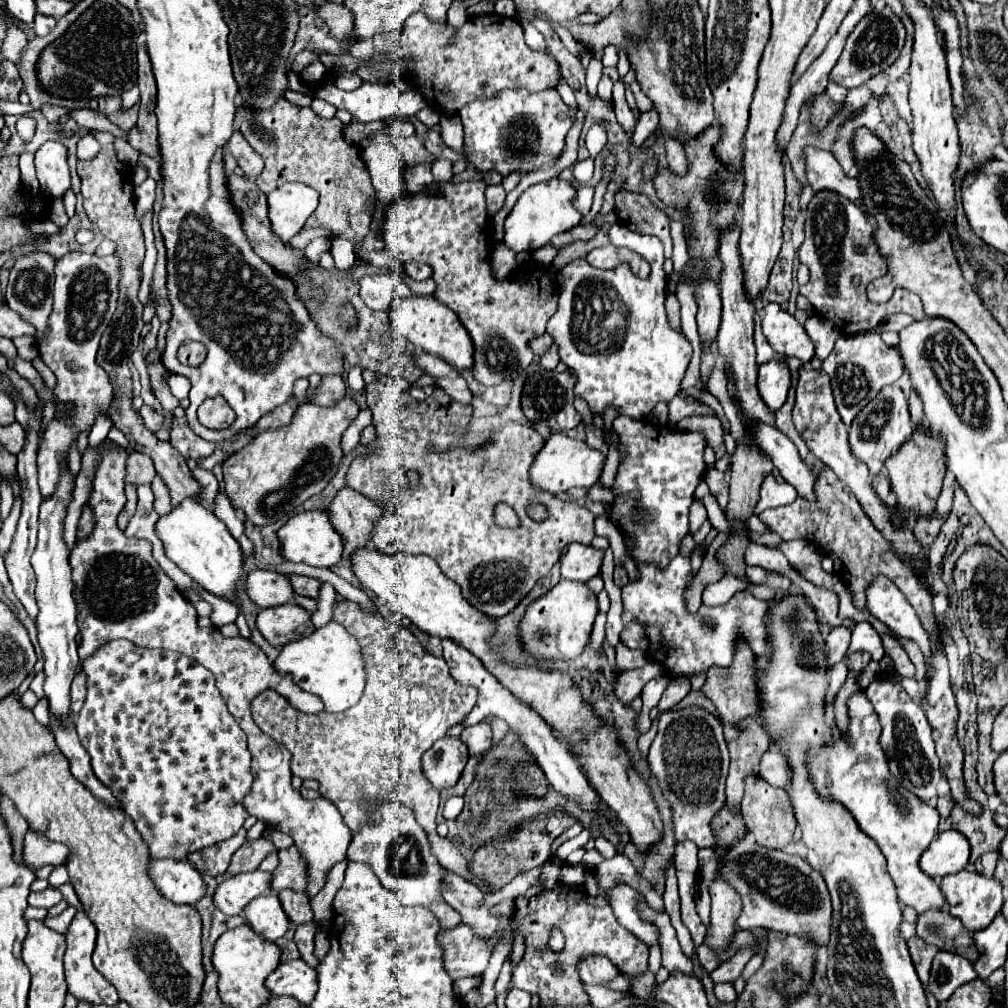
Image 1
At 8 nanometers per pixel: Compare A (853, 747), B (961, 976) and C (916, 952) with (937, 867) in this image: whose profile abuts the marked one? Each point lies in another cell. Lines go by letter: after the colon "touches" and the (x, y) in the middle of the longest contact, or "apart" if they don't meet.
A: touches (921, 856)
B: apart
C: apart

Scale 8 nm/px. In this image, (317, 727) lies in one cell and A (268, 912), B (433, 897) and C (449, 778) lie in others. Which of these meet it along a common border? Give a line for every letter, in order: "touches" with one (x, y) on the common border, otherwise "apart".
A: apart
B: touches (414, 816)
C: touches (421, 766)

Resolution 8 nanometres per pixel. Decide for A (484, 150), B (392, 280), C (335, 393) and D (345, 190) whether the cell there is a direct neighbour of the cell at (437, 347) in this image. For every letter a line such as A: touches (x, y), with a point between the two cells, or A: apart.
A: apart
B: touches (398, 298)
C: apart
D: touches (422, 295)

